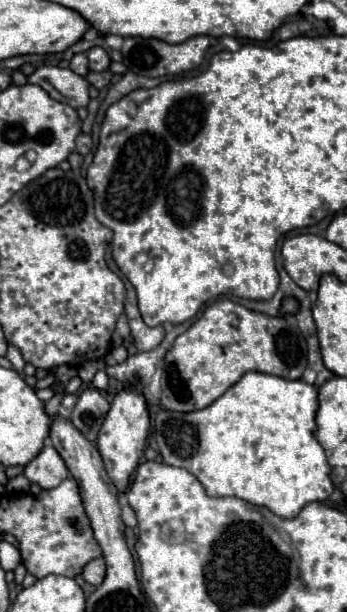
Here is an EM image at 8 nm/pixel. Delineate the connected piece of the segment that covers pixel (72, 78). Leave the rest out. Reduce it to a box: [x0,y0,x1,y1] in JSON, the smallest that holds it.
[29,66,89,108]

